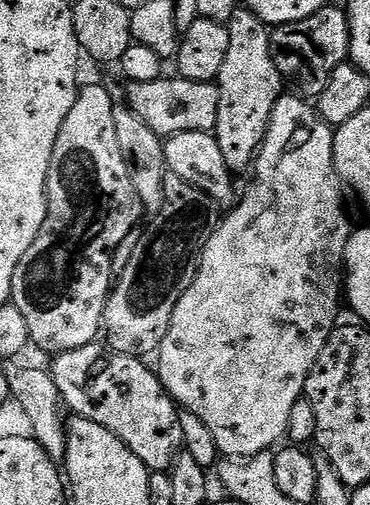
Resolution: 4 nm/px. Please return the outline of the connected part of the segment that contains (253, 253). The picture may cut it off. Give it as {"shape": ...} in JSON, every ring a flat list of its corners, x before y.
{"shape":[[284,93,274,105,274,113,268,122,268,132,254,160,256,176,253,177,248,192,245,195,243,192,239,196,235,206,225,214,229,215,225,219,223,216,217,222,211,237,206,241,206,249,200,258,198,273,190,289,182,293,182,301,174,305,174,317,170,317,170,329,158,352,160,384,168,391,168,396,174,400,177,407,194,413,194,417,204,422,206,429,210,429,210,433,214,436,221,456,224,457,251,459,253,455,263,455,271,452,280,438,283,440,287,436,290,413,303,396,306,377,310,369,314,369,314,361,318,361,318,353,322,353,322,345,326,345,330,333,338,325,336,314,340,311,340,303,342,307,342,276,345,274,344,250,354,227,353,224,348,224,348,219,344,216,346,184,340,178,334,163,333,128,329,127,328,122,320,116,319,110,308,103,311,102,299,94]]}

